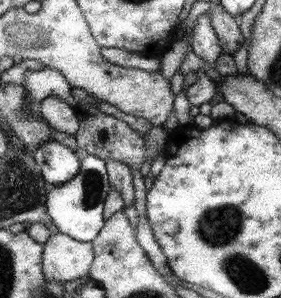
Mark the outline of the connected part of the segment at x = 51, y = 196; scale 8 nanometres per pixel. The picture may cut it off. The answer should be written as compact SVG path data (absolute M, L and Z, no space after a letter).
M82 154L79 172L71 180L49 187L45 201L47 216L59 233L79 242L92 243L103 228L104 200L112 189L106 160L93 154Z

